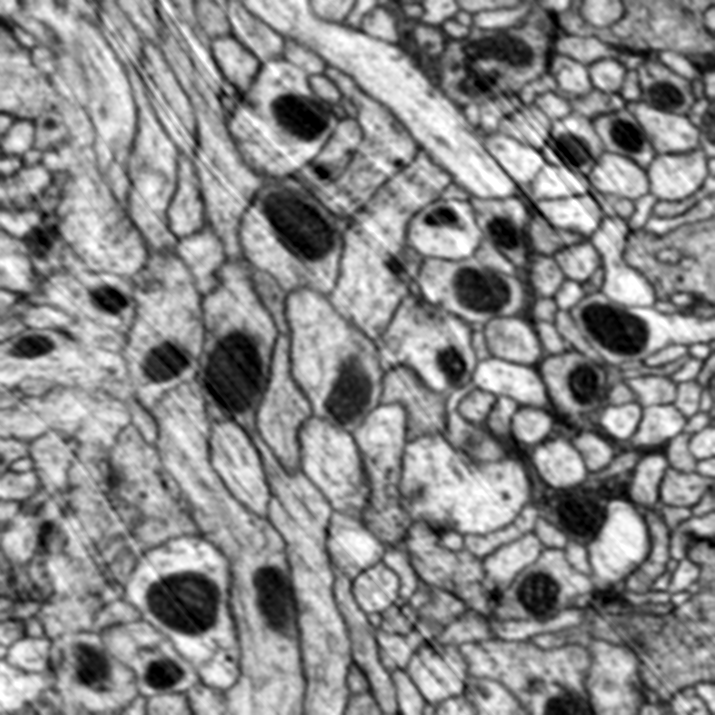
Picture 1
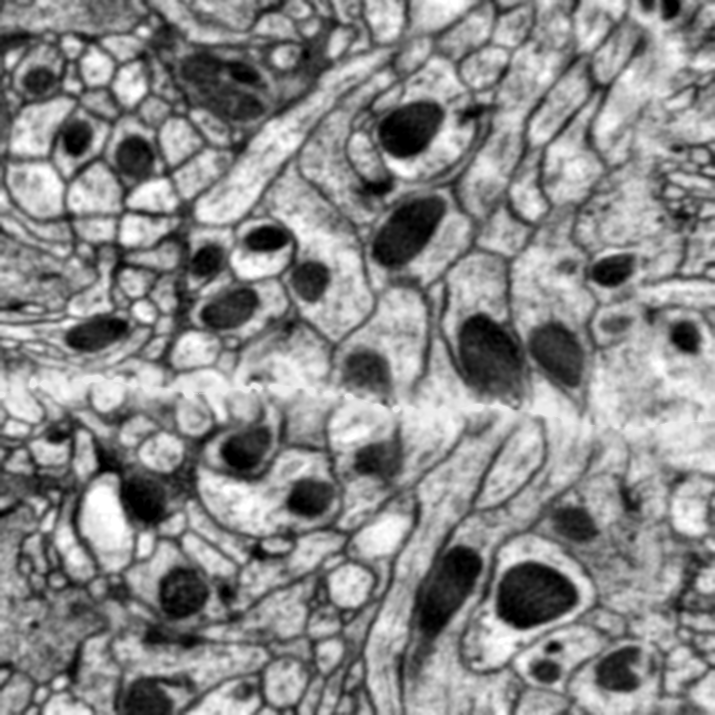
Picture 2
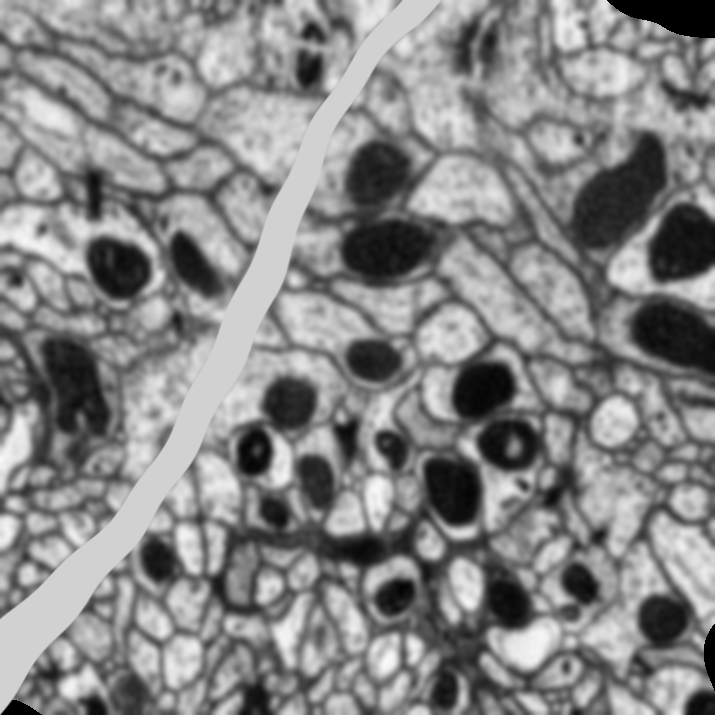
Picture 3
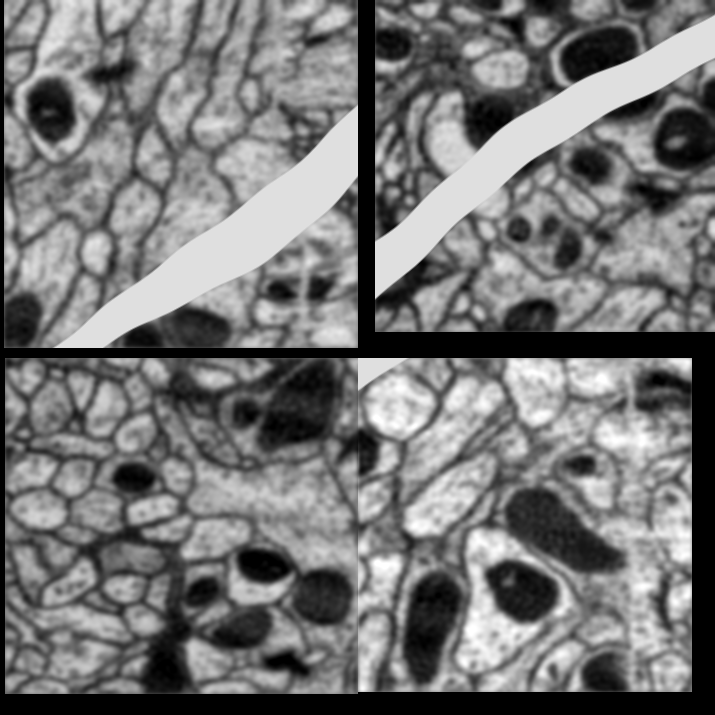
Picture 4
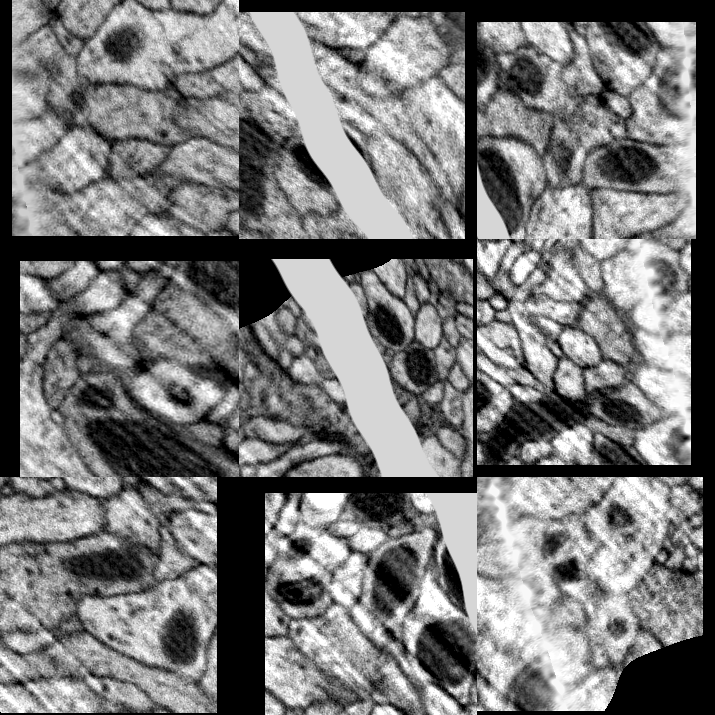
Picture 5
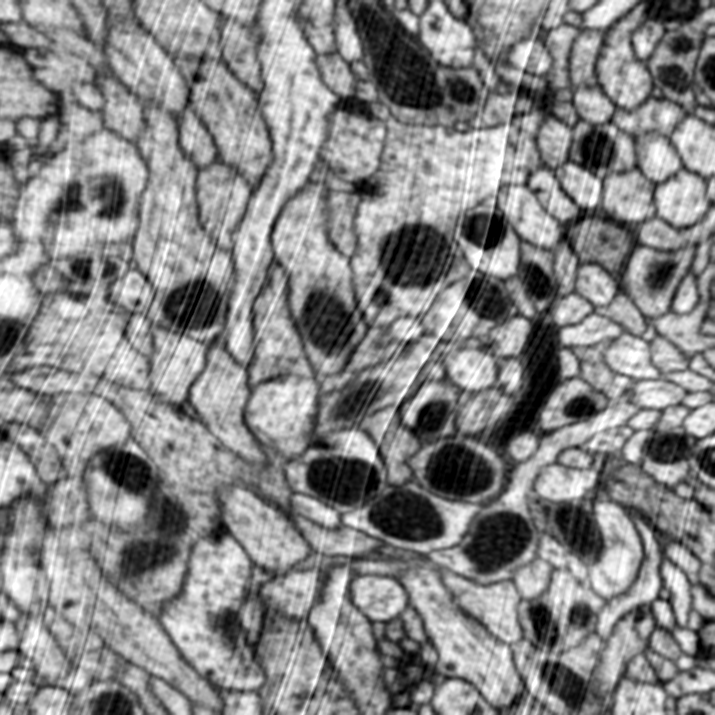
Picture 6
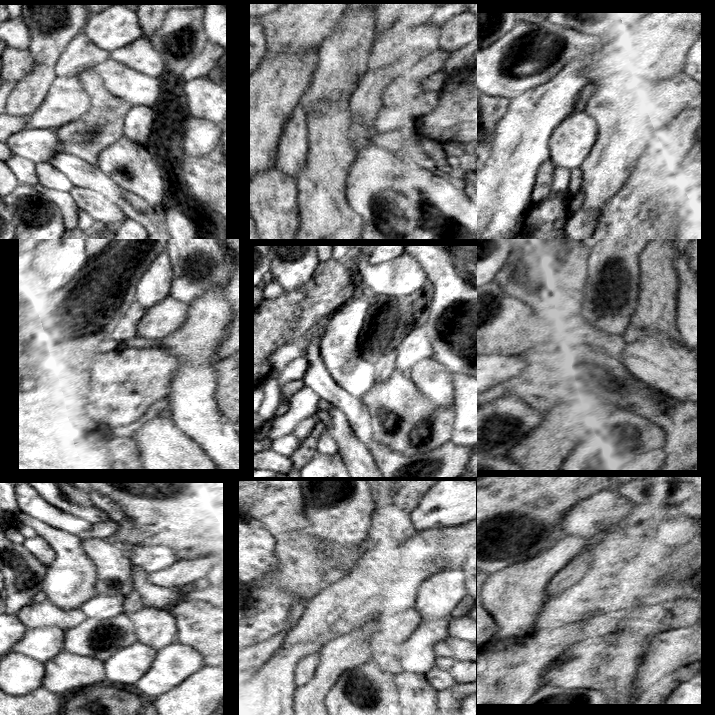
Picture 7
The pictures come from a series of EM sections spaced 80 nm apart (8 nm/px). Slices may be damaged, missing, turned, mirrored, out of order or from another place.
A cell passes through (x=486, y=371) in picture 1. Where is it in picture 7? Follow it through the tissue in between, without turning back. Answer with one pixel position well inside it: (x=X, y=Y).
(x=483, y=372)

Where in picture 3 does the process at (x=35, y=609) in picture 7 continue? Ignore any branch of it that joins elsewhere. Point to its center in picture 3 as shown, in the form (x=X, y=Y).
(x=125, y=586)

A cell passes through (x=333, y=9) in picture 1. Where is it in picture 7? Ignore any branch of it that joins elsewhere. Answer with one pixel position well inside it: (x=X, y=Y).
(x=156, y=285)

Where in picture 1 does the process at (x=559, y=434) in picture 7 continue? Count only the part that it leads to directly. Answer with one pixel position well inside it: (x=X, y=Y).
(x=424, y=413)

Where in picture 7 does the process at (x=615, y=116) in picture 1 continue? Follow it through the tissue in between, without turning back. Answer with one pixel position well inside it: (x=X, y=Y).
(x=41, y=644)

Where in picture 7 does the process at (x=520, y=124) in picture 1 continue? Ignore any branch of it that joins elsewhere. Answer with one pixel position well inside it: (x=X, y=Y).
(x=155, y=624)

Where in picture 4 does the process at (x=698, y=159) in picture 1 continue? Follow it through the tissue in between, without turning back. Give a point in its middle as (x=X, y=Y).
(x=44, y=510)

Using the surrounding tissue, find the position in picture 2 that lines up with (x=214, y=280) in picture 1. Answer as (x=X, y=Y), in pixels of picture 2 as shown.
(x=490, y=275)

